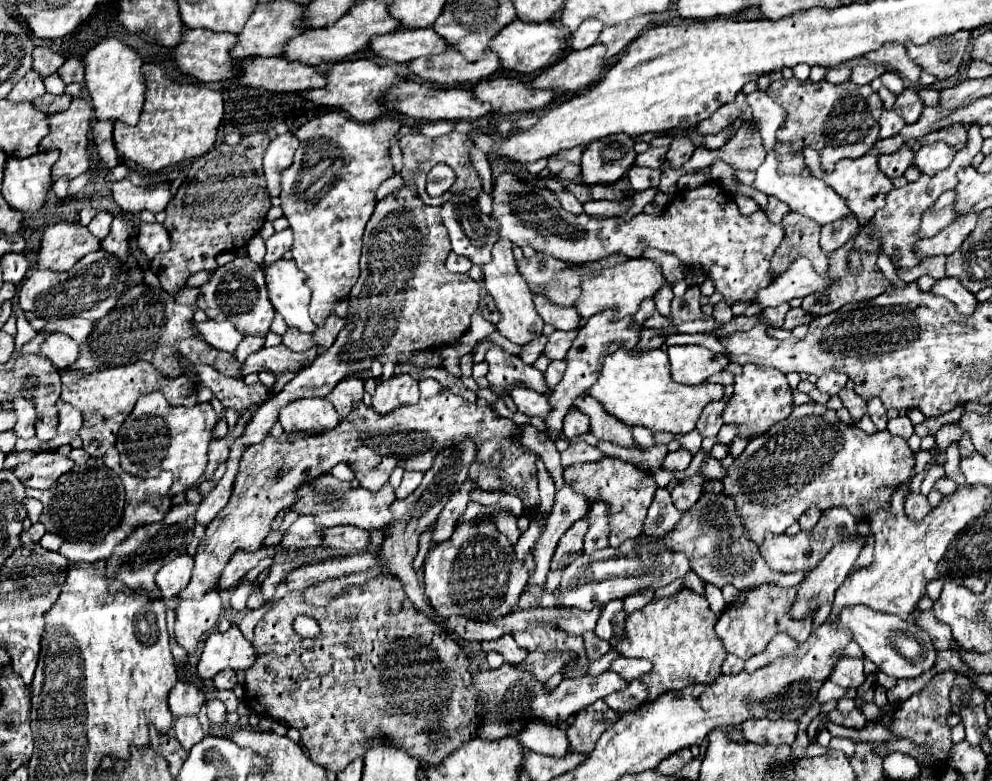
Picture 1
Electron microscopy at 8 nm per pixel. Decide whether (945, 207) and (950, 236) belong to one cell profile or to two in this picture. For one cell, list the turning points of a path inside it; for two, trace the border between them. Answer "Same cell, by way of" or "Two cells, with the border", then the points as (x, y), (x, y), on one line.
Two cells, with the border (922, 238), (929, 238), (930, 236), (937, 235), (939, 231), (942, 231), (945, 227), (948, 227), (958, 216)

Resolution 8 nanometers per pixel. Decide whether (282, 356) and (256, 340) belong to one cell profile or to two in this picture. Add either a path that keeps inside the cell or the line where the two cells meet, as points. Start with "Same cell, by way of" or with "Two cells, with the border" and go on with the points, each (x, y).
Two cells, with the border (239, 365), (242, 363), (242, 360), (245, 360), (251, 353), (260, 351), (264, 346)

